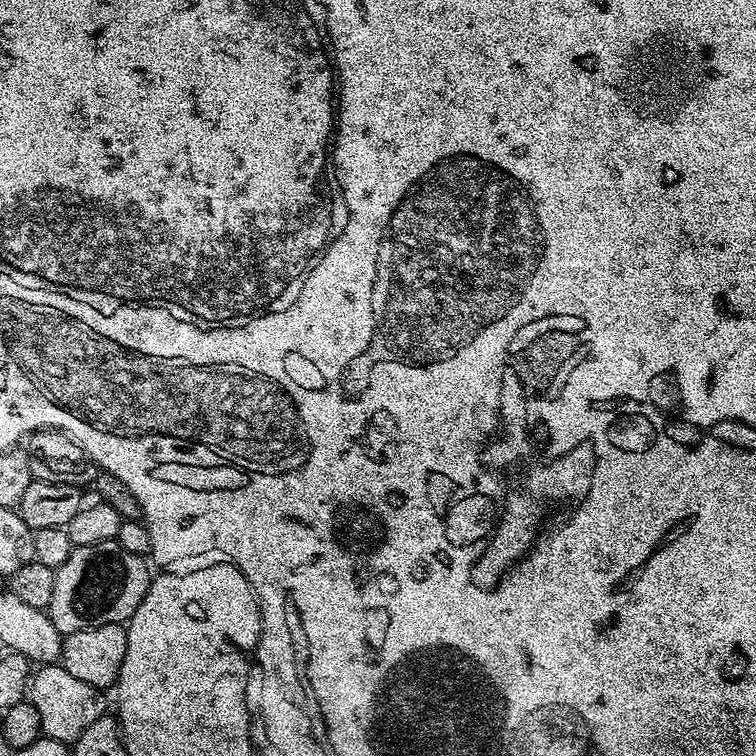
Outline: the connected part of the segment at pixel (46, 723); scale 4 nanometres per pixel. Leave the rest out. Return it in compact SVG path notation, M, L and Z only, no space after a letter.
M60 664L39 667L29 681L28 698L38 710L41 733L49 740L73 743L107 711L105 693L79 681Z

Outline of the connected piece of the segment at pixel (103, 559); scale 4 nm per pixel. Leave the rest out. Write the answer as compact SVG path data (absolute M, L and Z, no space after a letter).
M116 540L73 548L66 562L55 569L54 594L46 609L48 617L62 634L90 626L124 624L146 598L150 579L147 562L145 557L123 549Z

